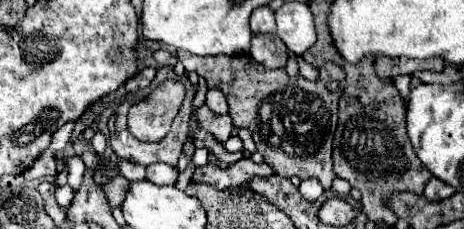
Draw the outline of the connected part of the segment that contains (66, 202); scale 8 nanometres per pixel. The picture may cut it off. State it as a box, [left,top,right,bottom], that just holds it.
[55,184,75,210]

